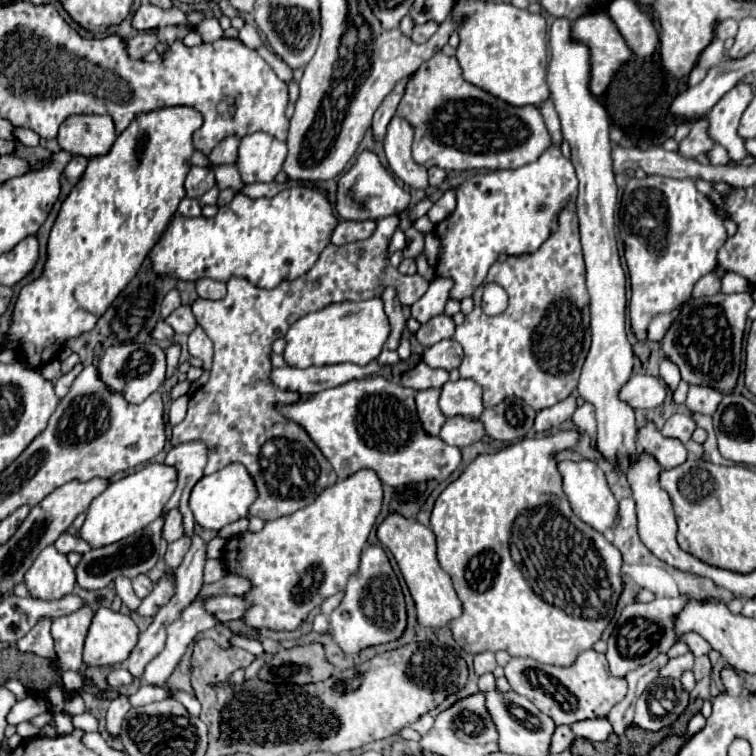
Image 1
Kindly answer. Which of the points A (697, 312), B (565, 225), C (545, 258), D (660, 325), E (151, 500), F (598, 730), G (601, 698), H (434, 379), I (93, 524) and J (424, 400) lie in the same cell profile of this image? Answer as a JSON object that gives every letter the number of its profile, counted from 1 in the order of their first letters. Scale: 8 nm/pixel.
{"A":1,"B":2,"C":2,"D":3,"E":4,"F":5,"G":6,"H":7,"I":4,"J":8}

